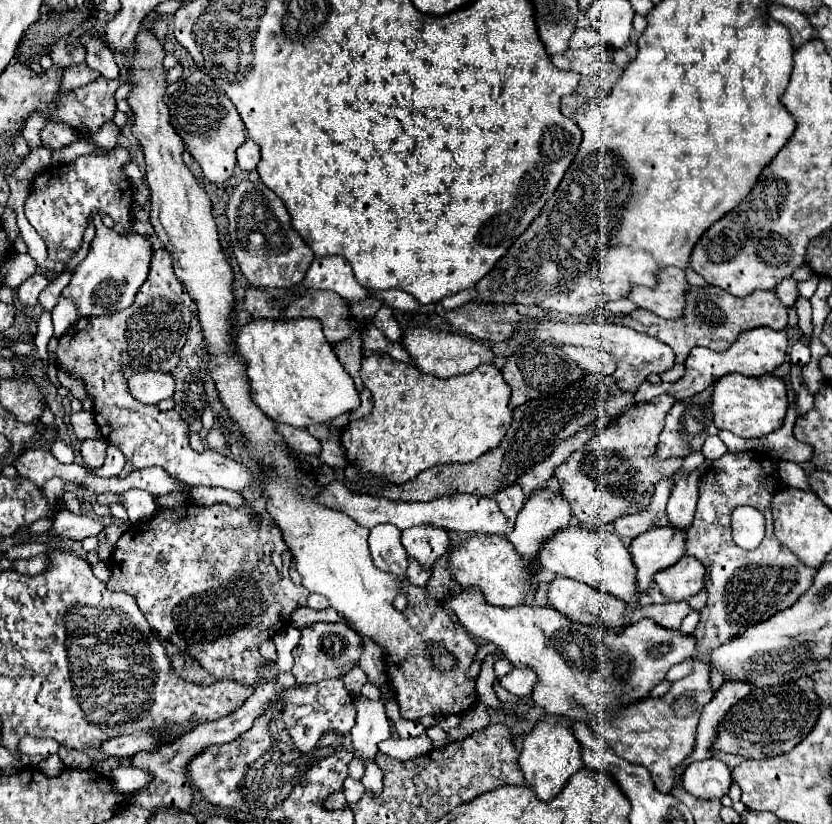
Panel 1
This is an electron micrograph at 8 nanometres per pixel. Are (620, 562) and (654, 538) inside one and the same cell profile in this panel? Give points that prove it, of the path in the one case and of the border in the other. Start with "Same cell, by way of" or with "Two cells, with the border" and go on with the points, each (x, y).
Two cells, with the border (628, 544), (630, 556), (632, 557), (632, 562), (636, 567), (636, 588), (641, 597)

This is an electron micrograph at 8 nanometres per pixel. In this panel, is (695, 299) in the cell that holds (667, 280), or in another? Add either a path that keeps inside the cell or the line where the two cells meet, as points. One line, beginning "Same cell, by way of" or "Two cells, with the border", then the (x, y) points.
Two cells, with the border (637, 307), (649, 310), (665, 319), (680, 318), (683, 314), (687, 285), (689, 285)

